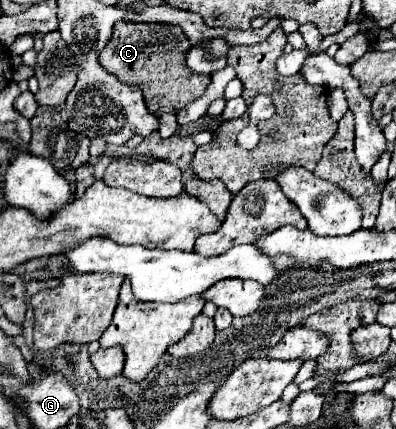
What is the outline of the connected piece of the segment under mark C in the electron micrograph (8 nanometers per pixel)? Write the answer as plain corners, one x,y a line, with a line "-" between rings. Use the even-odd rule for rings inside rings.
116,22
112,38
100,52
100,64
114,74
122,84
134,84
142,90
150,114
178,114
190,102
200,98
208,86
210,76
192,76
184,64
184,52
190,48
190,40
182,28
168,24
134,24

